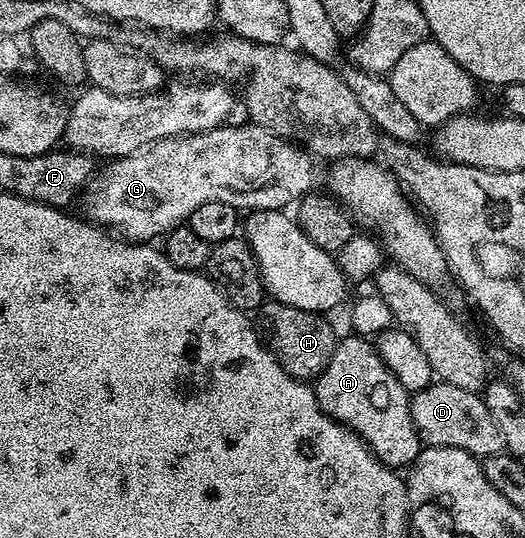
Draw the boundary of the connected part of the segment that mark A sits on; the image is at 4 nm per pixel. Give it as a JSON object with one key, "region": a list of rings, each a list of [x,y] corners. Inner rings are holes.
{"region":[[[350,333],[338,340],[333,349],[333,357],[329,357],[329,365],[314,380],[315,396],[326,415],[344,423],[352,431],[356,431],[362,437],[367,448],[379,458],[386,467],[392,469],[406,469],[412,461],[419,456],[421,440],[417,429],[413,425],[411,416],[411,395],[407,388],[401,385],[396,375],[383,364],[379,356],[376,344],[370,338],[358,333]]]}

